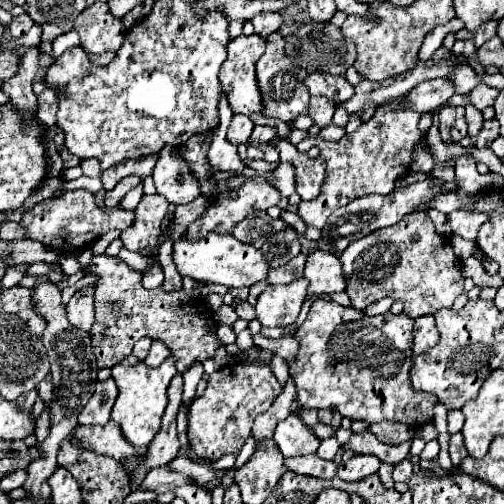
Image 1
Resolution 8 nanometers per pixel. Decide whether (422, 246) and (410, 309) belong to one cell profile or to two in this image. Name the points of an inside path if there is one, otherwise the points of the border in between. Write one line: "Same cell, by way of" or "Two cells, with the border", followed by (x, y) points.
Same cell, by way of (423, 289)

